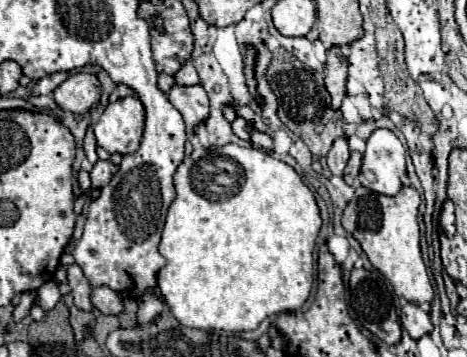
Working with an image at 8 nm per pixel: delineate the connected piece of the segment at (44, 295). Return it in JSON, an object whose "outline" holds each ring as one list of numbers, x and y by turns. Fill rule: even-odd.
{"outline":[[47,281,43,287,37,289,37,305,43,307,43,311,49,311,59,301,59,289,53,281]]}

